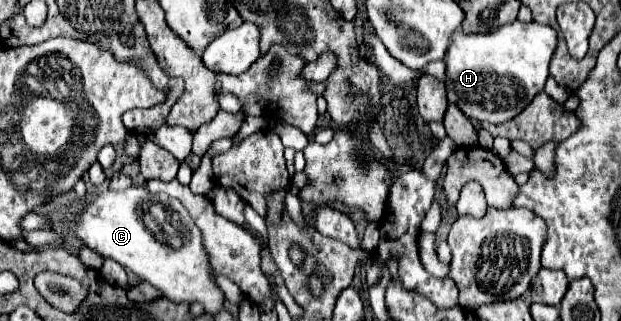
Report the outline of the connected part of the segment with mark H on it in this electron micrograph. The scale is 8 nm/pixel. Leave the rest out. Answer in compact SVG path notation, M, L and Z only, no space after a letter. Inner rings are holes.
M515 20L493 32L453 32L445 52L447 100L461 108L469 120L503 124L515 118L549 78L549 62L557 44L557 32L549 26Z

